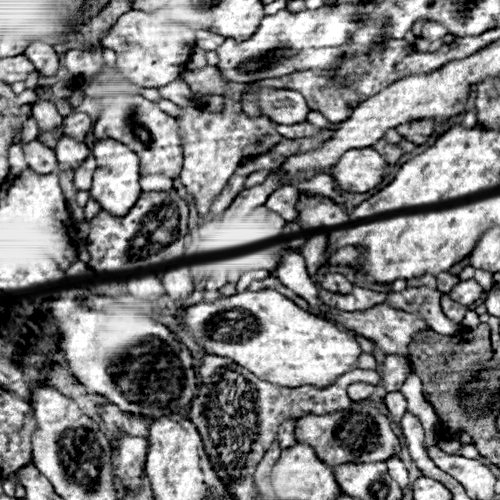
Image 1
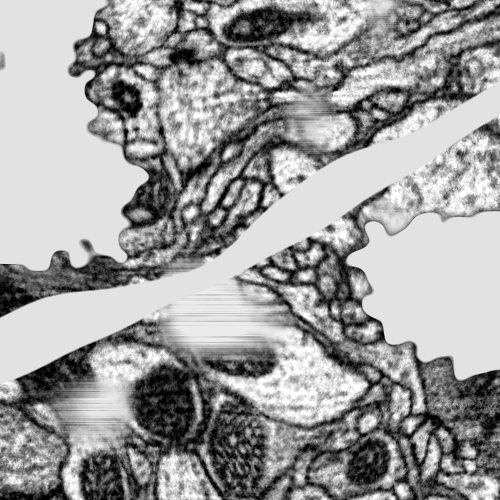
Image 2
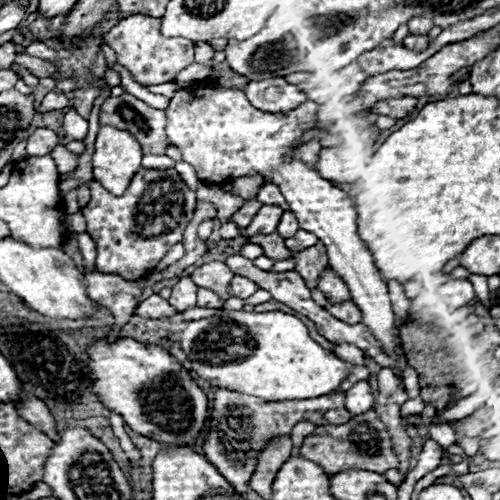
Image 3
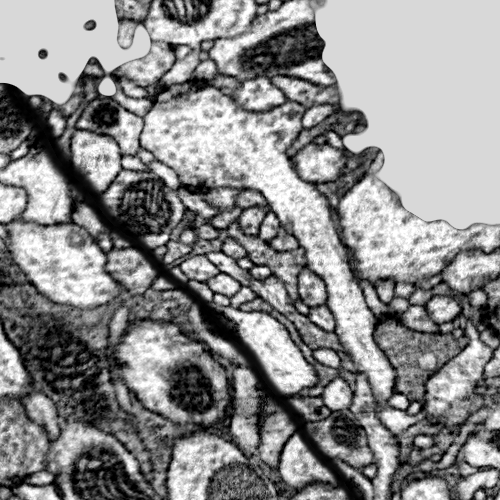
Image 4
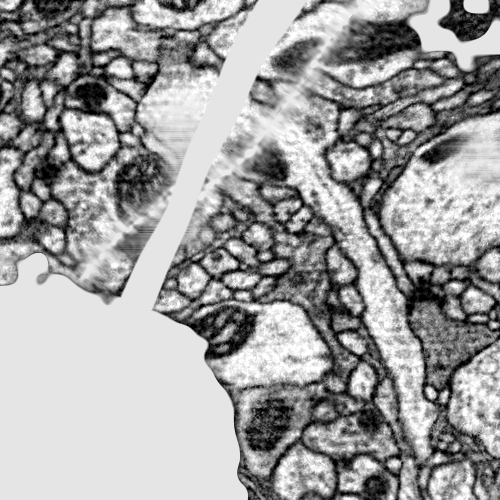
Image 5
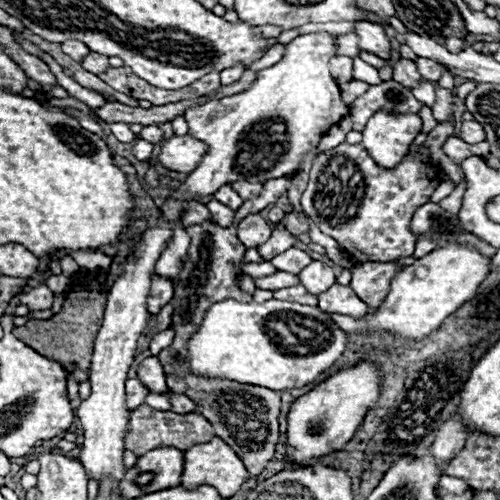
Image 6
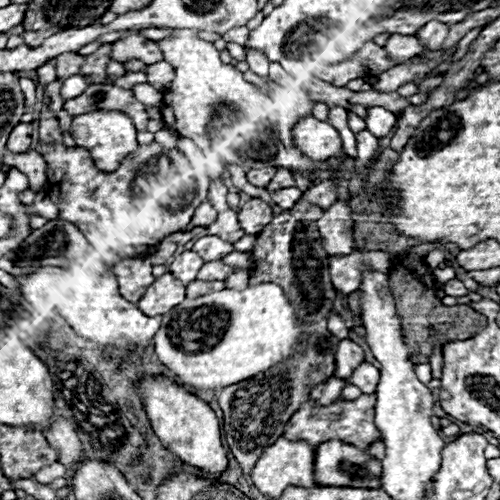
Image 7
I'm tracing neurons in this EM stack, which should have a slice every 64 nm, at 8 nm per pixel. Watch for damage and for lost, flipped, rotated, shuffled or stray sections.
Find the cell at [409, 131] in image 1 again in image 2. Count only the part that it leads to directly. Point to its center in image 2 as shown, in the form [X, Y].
[392, 102]

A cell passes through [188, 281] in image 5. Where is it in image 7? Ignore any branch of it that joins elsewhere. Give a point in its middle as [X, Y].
[186, 266]

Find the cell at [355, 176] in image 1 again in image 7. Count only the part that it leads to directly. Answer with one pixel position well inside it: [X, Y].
[315, 140]

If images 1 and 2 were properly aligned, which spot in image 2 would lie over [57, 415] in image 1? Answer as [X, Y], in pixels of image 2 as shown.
[80, 442]

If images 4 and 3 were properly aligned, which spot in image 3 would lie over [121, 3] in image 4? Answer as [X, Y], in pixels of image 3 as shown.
[136, 0]

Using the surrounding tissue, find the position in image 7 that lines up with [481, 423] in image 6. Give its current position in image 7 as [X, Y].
[25, 409]

